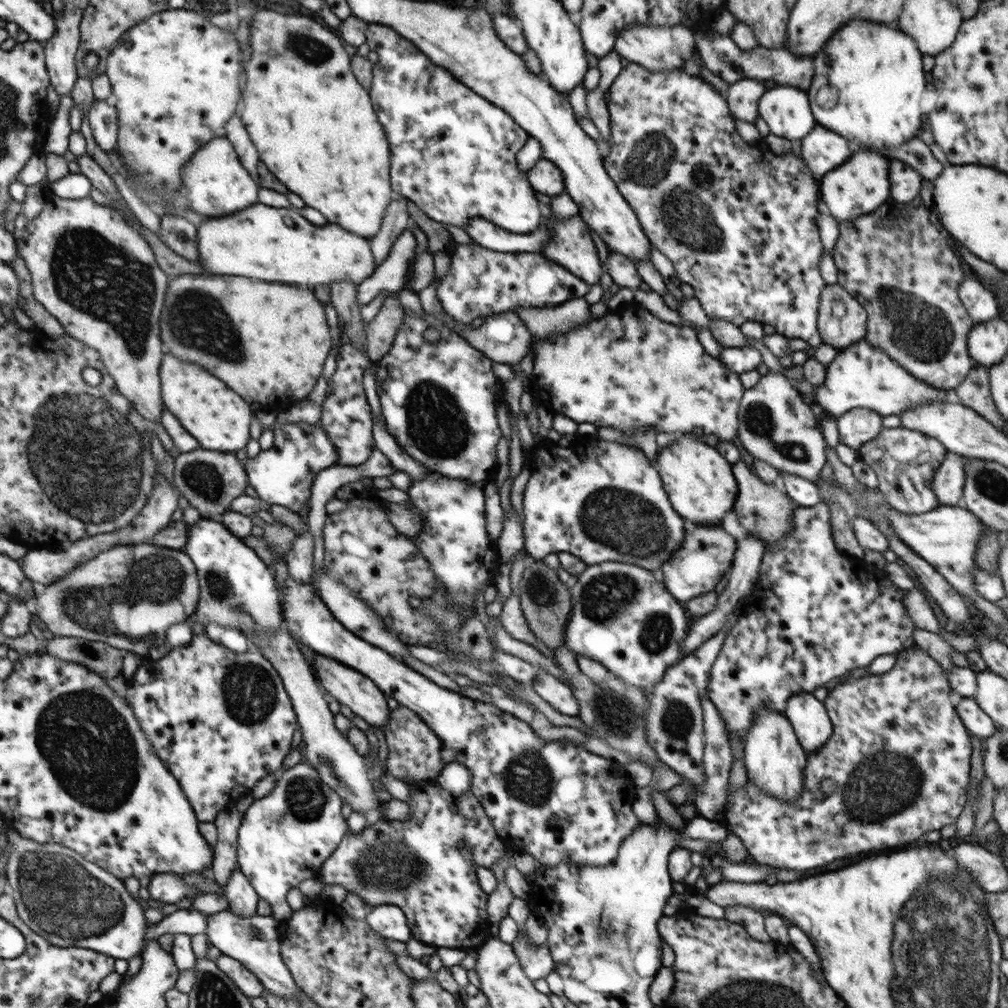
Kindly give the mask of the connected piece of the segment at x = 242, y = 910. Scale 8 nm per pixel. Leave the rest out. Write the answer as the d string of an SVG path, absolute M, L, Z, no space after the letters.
M235 868L230 880L224 886L224 894L228 899L228 910L242 918L250 918L257 915L258 894L253 888L252 882L244 876L241 868Z

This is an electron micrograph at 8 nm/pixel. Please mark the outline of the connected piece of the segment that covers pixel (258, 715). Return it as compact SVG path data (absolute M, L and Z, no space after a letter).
M205 633L194 634L186 646L172 647L164 658L155 660L154 667L138 666L130 683L125 699L134 708L154 751L182 780L190 804L198 808L200 823L214 822L228 798L240 798L268 775L277 776L291 751L297 716L277 670L258 651L238 654Z

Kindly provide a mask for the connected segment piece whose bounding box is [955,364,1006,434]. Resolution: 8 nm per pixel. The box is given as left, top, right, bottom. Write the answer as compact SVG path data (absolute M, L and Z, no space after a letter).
M974 364L966 378L955 388L955 391L963 406L972 408L1004 434L1006 420L998 413L992 400L988 367Z

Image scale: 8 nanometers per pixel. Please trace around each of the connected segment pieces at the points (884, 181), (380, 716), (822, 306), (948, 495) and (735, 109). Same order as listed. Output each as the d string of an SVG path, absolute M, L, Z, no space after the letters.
M872 151L856 152L850 160L827 172L820 180L821 204L840 221L849 221L876 210L891 197L888 180L889 159Z
M322 654L316 655L316 668L318 671L313 675L317 683L322 685L326 692L331 694L332 698L336 699L339 704L348 706L355 715L360 716L371 727L384 726L389 722L391 710L386 704L385 694L361 672Z
M826 285L819 300L817 329L824 343L844 350L865 338L867 312L843 286Z
M959 455L961 460L944 460L936 472L933 491L939 506L961 504L964 481L966 481L966 456Z
M743 78L729 85L724 95L729 112L736 118L755 123L759 117L759 100L768 88L756 79Z

